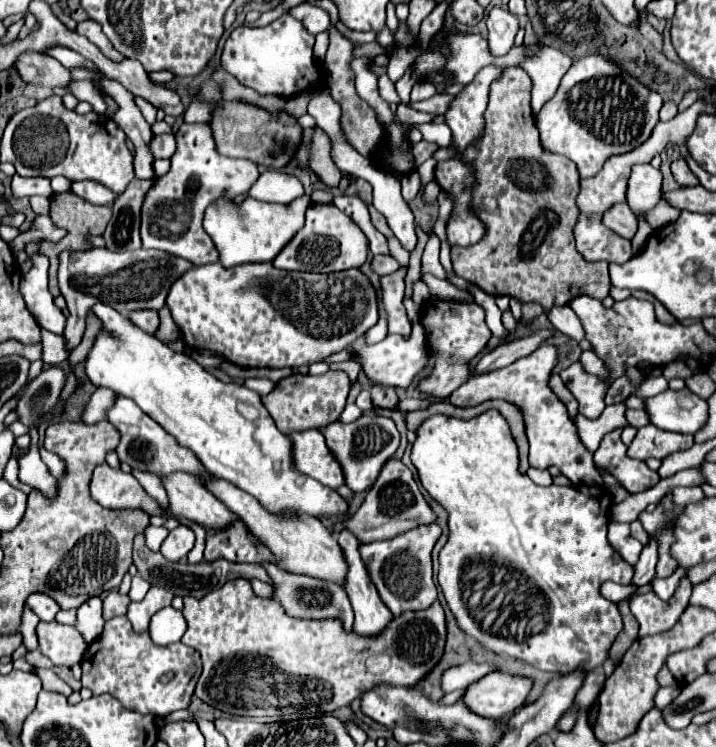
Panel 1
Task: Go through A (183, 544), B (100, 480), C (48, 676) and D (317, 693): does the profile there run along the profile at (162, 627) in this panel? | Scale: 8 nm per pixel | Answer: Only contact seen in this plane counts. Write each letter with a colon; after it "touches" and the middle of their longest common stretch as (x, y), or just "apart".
A: apart
B: apart
C: apart
D: touches (186, 624)

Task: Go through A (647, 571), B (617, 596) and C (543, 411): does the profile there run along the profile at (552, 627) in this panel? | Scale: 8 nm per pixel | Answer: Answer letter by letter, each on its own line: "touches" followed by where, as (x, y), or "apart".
A: touches (632, 575)
B: touches (614, 582)
C: touches (588, 485)

